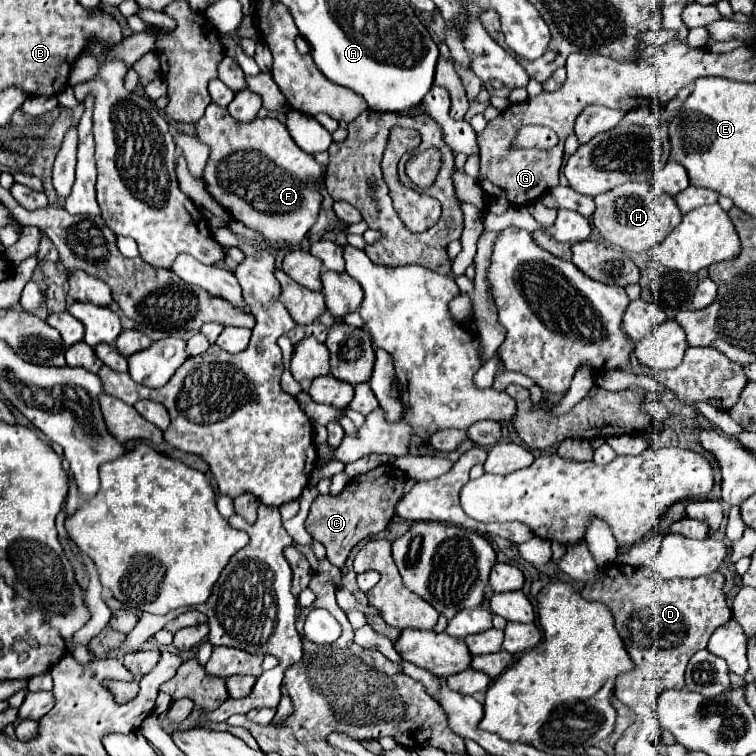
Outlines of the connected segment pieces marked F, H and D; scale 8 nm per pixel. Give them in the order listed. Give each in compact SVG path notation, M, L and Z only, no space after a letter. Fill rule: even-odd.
M211 103L195 127L199 139L211 147L203 181L213 199L267 241L285 243L287 247L299 245L321 209L323 197L313 183L325 167L313 155L301 151L289 137L287 127L271 117L239 123L225 107Z
M623 183L607 193L597 195L595 205L597 209L593 213L593 225L599 229L605 241L627 251L641 253L653 245L659 245L681 223L681 211L675 199L665 193L655 193L649 183Z
M623 563L599 567L595 583L585 585L581 595L589 601L603 601L609 607L627 653L635 663L631 673L617 677L615 697L623 705L635 709L643 699L633 697L635 693L653 691L653 695L659 695L659 691L683 689L683 673L693 653L705 649L711 633L731 619L723 585L725 575L721 571L697 579L661 579L649 569Z

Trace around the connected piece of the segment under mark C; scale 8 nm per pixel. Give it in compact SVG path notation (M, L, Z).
M385 463L363 475L353 477L347 487L337 497L317 497L311 505L309 517L305 521L307 533L325 545L327 559L335 567L343 567L349 551L363 539L377 535L387 527L395 515L395 505L403 497L403 487L409 481L407 473L399 467Z

